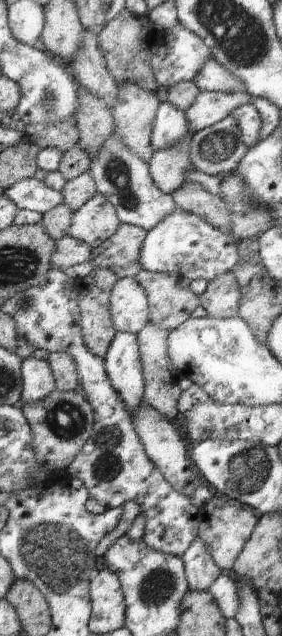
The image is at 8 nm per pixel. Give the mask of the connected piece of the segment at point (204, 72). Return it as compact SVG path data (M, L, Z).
M214 58L203 64L202 70L195 76L196 86L201 91L214 91L219 93L244 93L244 83L234 74L228 72Z

